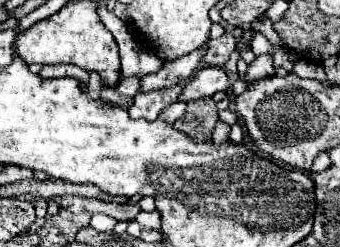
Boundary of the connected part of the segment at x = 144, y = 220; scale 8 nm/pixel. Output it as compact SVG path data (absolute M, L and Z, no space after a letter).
M140 210L138 214L136 214L136 222L142 226L142 228L146 228L146 230L150 230L150 228L156 228L156 230L160 230L160 214L154 210L154 212L144 212L144 210Z

